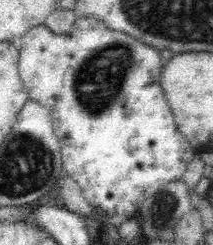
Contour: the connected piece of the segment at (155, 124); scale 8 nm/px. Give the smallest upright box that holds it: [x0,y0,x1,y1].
[17,16,197,218]

